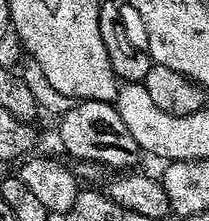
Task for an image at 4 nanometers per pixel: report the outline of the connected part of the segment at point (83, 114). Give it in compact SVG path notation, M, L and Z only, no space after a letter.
M76 101L75 106L58 118L59 141L71 159L92 161L108 170L131 171L141 158L137 139L125 128L121 115L109 101Z

